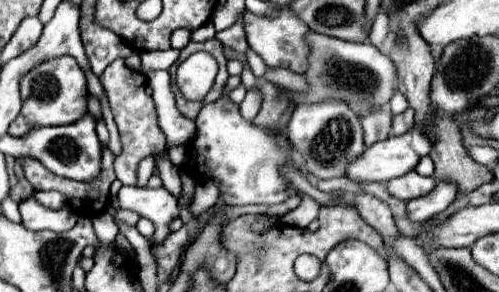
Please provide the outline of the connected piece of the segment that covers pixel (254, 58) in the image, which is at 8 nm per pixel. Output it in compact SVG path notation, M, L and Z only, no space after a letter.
M247 49L247 61L249 61L249 65L251 65L251 71L253 71L257 77L263 77L267 65L263 63L263 59L261 59L253 49Z

